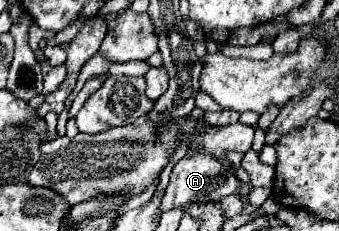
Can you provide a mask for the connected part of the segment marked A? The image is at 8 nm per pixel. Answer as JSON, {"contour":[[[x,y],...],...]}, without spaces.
{"contour":[[[187,153],[173,167],[169,187],[161,199],[159,215],[163,215],[163,211],[171,211],[173,207],[185,211],[193,203],[219,203],[227,195],[239,195],[241,197],[241,189],[239,189],[239,181],[237,181],[235,173],[231,173],[231,169],[225,169],[223,163],[219,159],[213,159],[211,155]]]}

